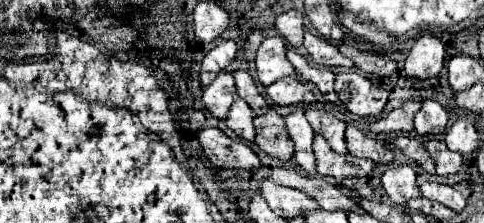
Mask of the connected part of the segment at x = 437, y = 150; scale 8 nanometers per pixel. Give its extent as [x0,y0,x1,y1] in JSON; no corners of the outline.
[426,139,462,175]

